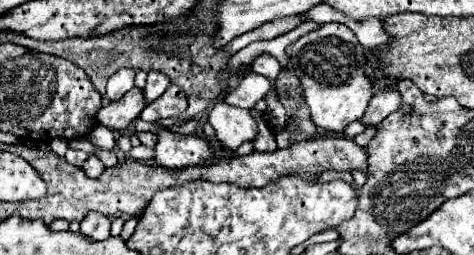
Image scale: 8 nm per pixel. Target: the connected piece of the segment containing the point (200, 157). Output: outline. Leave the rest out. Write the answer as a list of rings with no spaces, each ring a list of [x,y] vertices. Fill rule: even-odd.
[[[164,127],[156,129],[158,143],[154,147],[152,163],[168,169],[180,169],[190,167],[196,163],[204,163],[208,157],[212,157],[212,149],[208,141],[200,137],[188,137],[180,133],[172,133]]]

